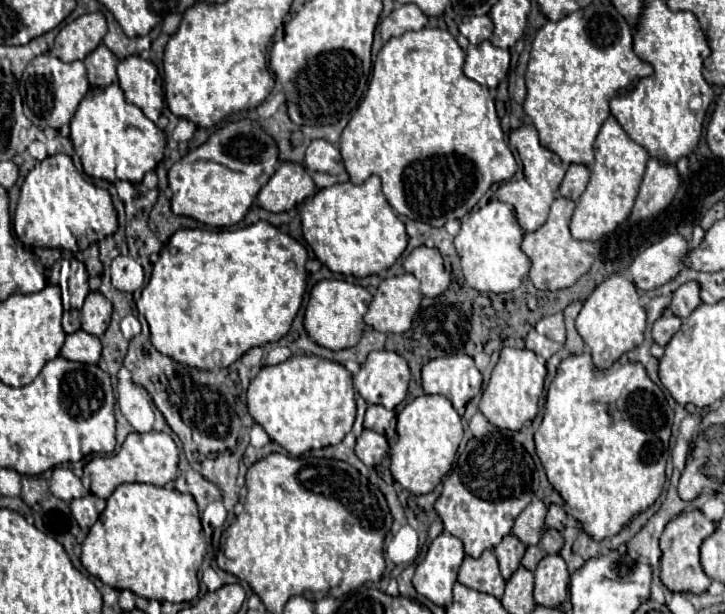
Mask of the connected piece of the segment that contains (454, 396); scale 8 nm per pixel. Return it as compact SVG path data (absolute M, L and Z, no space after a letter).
M453 354L429 360L421 372L427 394L445 396L459 416L465 414L467 402L481 392L481 372L467 354Z

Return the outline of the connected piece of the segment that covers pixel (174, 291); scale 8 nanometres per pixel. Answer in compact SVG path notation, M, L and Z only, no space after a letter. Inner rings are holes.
M259 220L257 224L251 224L247 228L239 228L239 230L177 230L169 242L161 248L159 260L153 266L153 274L151 280L147 282L147 286L143 288L140 297L140 307L137 300L137 309L144 314L149 328L151 328L151 342L153 346L173 358L175 362L181 362L185 366L193 366L199 370L215 370L215 368L227 368L229 364L233 364L235 360L239 360L247 350L255 348L255 346L265 346L271 342L281 340L287 330L291 328L291 322L295 318L295 314L301 308L303 302L303 294L305 294L305 286L307 286L307 270L305 270L305 262L307 262L307 250L305 246L301 246L297 240L293 240L289 234L283 234L281 230L277 230L275 226L271 226L265 220Z

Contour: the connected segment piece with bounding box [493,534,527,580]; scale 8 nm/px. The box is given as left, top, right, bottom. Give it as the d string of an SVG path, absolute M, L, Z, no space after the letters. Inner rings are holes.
M507 534L507 536L495 546L493 552L495 552L497 560L499 560L501 576L503 576L505 580L509 580L511 574L519 568L525 550L527 550L527 546L525 546L519 538L515 538L513 534Z

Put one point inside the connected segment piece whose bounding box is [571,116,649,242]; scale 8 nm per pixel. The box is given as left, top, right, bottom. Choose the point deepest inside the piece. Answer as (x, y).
(619, 166)

